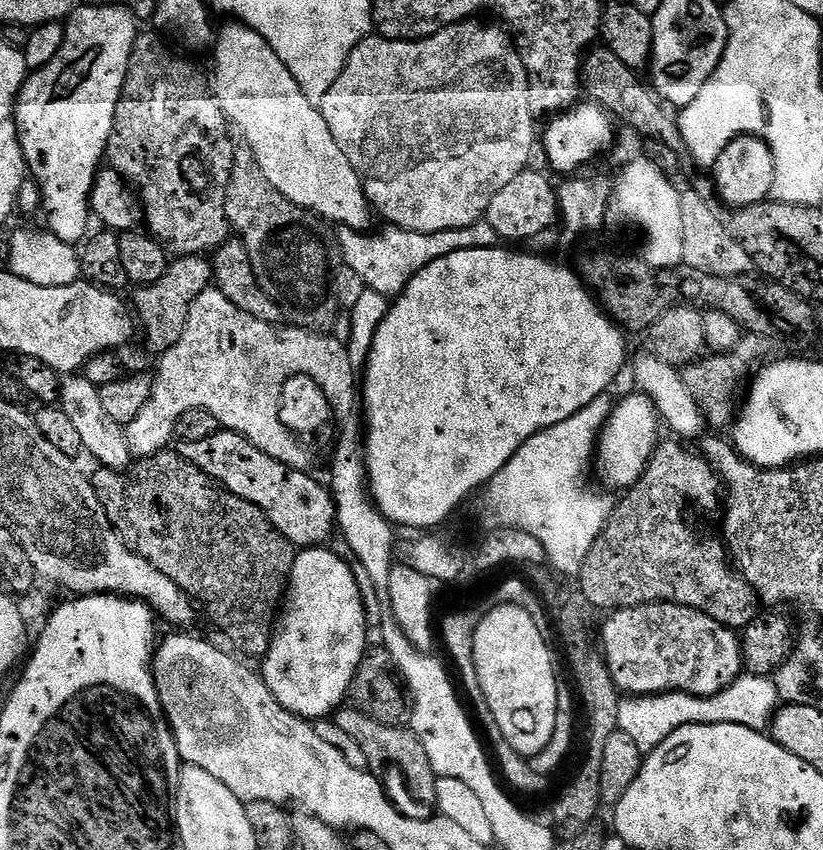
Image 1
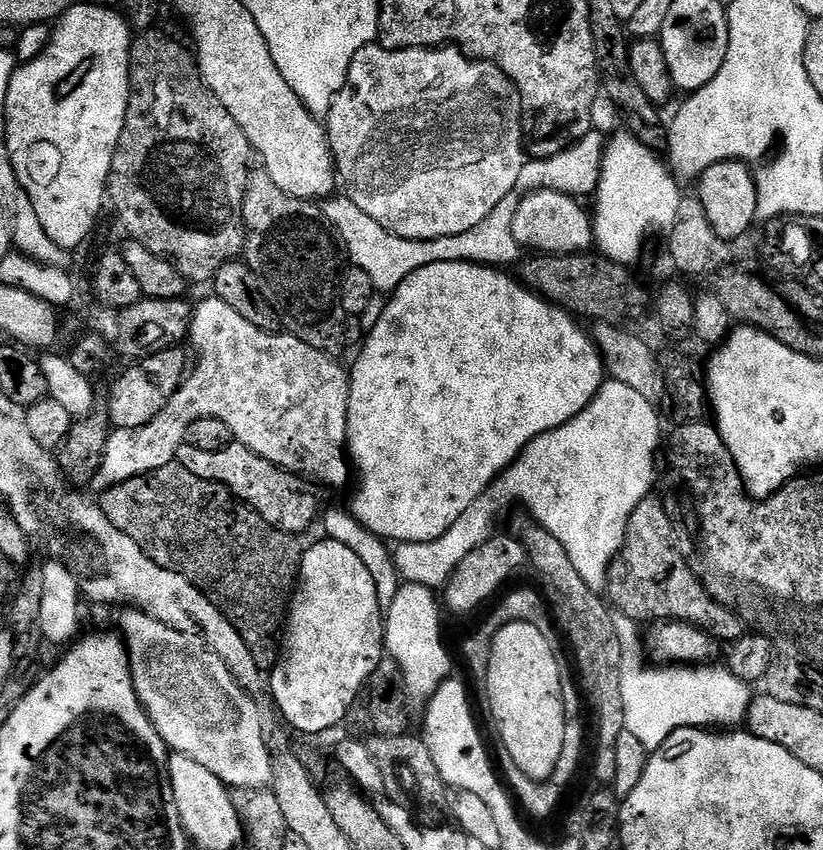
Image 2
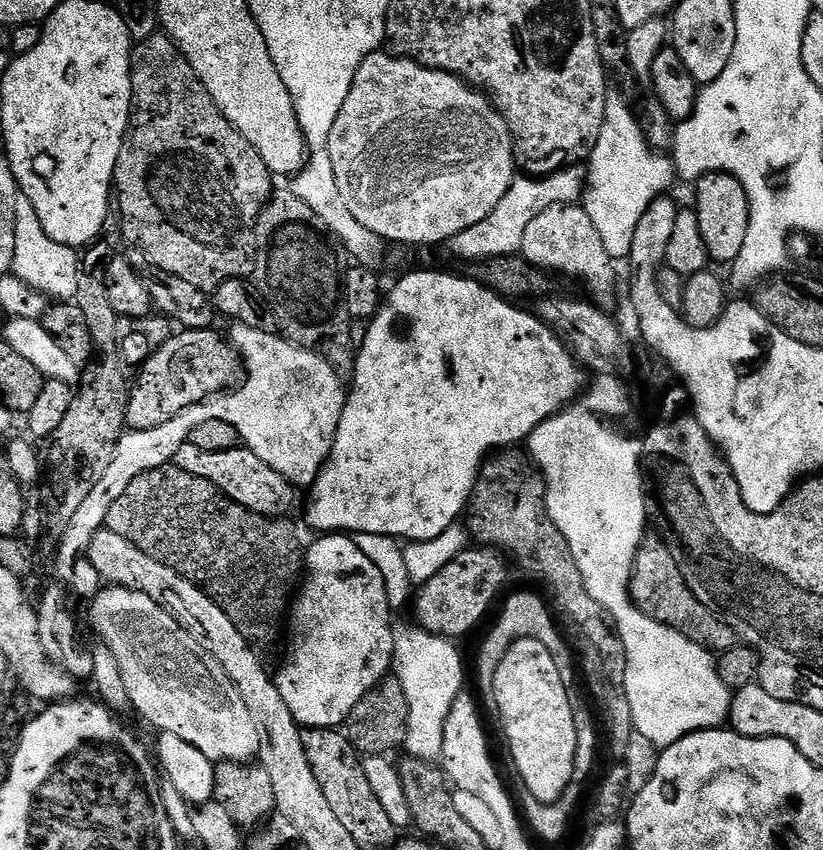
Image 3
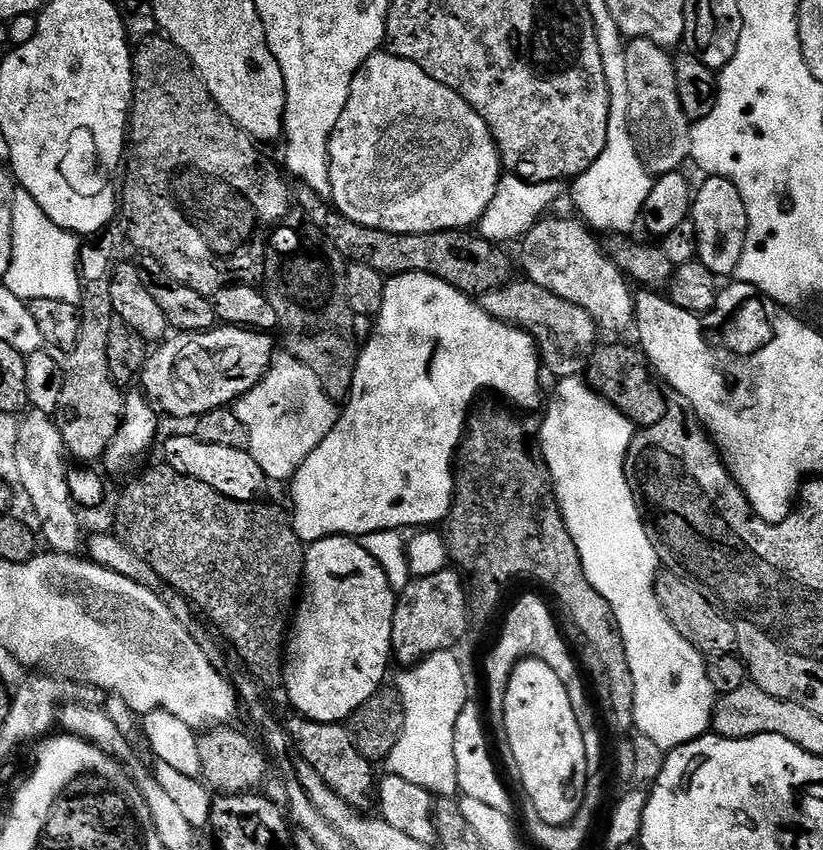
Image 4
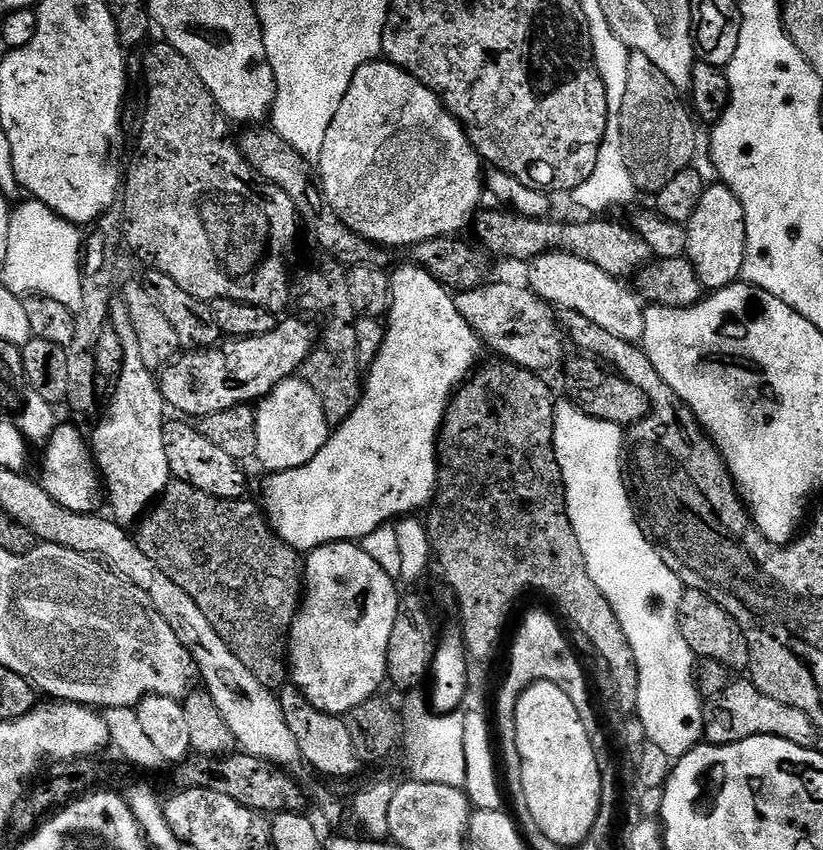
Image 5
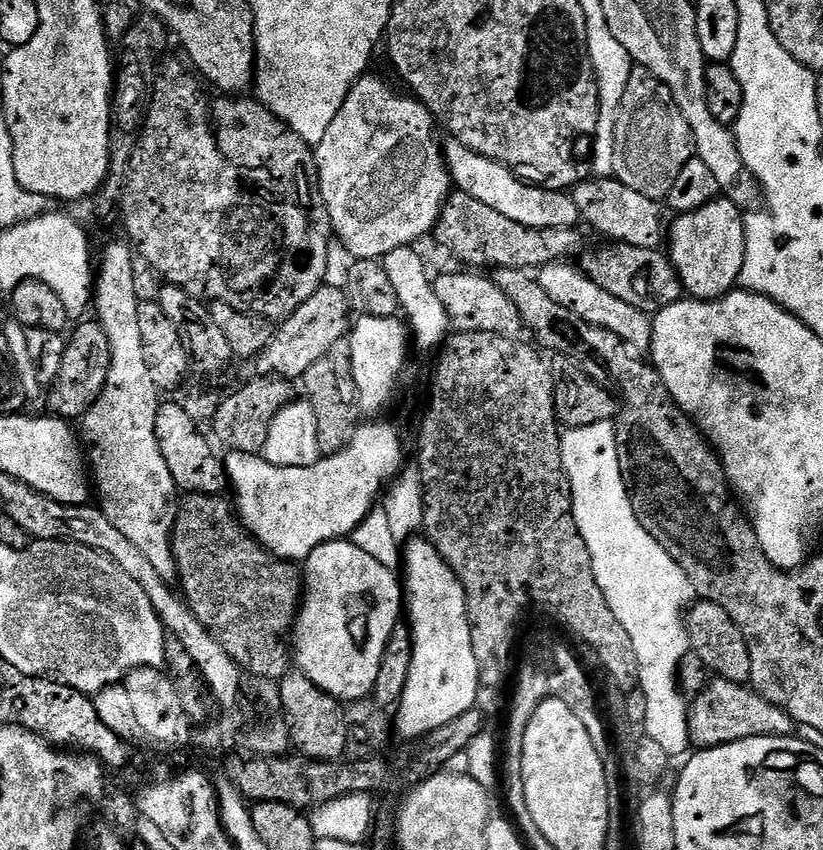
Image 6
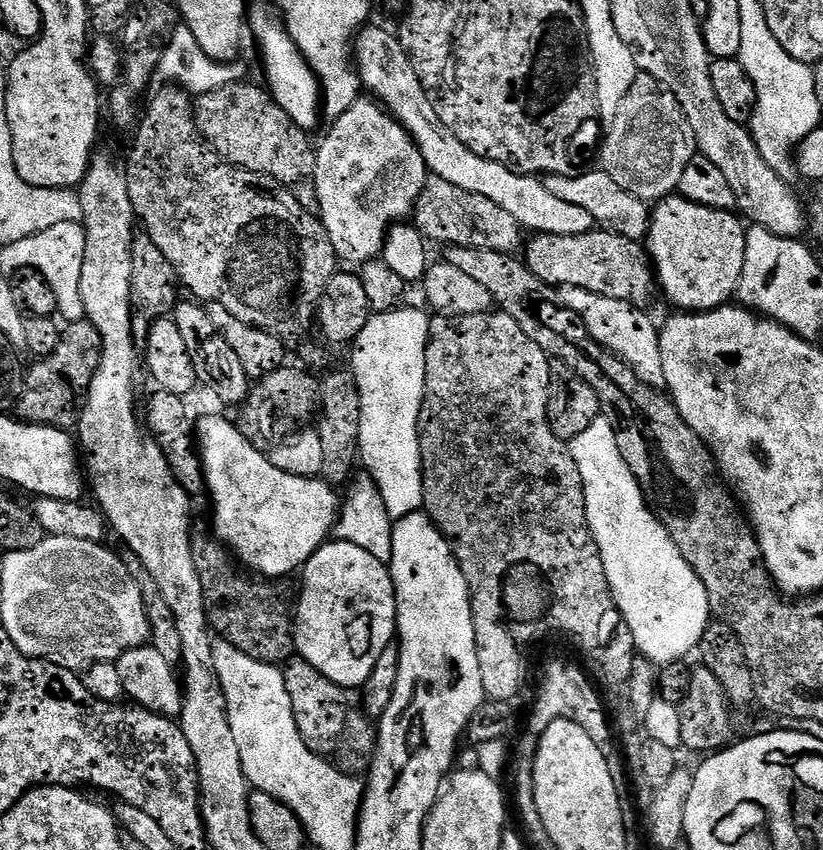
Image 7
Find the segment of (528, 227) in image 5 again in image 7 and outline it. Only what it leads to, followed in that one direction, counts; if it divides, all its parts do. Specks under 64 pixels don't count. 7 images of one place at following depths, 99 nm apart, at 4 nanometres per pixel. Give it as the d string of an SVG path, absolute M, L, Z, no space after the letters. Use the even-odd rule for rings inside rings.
M429 179L416 203L414 223L416 229L424 235L425 241L433 245L436 243L454 248L466 246L474 250L494 250L509 254L519 253L519 248L520 251L522 248L522 229L510 210L502 210L498 202L490 202L490 198L482 198L482 194L470 194L470 190L454 186L454 182Z

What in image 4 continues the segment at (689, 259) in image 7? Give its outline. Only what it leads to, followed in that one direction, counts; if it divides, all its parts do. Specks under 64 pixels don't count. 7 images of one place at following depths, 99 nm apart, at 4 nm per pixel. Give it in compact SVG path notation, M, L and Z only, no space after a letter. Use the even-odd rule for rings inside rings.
M708 176L701 188L694 192L690 219L696 227L696 255L716 277L735 277L736 267L742 258L742 250L746 246L748 219L746 206L742 202L742 194L730 182L721 176Z

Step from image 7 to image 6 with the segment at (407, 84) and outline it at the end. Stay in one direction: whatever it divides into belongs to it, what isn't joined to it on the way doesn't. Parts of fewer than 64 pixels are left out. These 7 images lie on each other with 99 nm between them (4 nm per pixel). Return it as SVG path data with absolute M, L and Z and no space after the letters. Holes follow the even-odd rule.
M454 139L444 144L443 150L455 187L470 194L470 198L478 198L478 202L486 202L486 206L498 210L498 214L506 214L506 218L514 218L514 222L522 222L522 226L531 228L575 228L581 223L578 206L567 191L552 192L549 188L529 184L505 164L494 162L482 154L474 154L474 150Z

